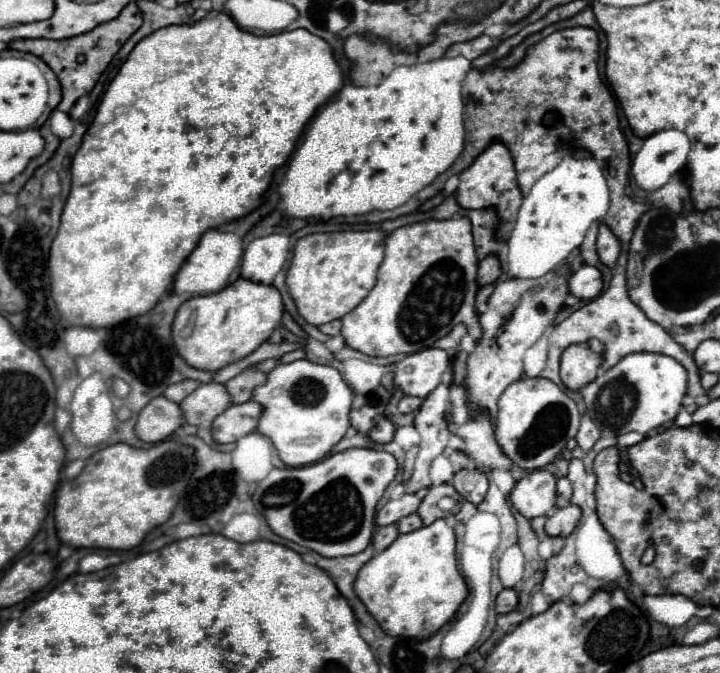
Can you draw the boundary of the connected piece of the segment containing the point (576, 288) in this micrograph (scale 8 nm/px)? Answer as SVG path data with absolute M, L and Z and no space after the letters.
M582 265L570 277L570 293L580 299L594 299L602 291L602 273L592 265Z

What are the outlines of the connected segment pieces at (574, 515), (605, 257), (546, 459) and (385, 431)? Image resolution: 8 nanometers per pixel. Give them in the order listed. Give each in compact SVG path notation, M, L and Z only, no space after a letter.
M570 503L566 507L560 507L560 509L554 511L552 517L548 517L546 533L552 535L552 537L556 537L556 535L566 537L566 535L570 535L574 531L574 527L578 525L580 517L582 517L582 509L578 505Z
M600 223L600 233L598 233L598 255L600 261L614 267L618 255L620 255L620 241L618 237L608 229L606 223Z
M522 377L514 381L498 401L496 439L514 465L534 471L554 461L580 427L576 403L554 383L544 377Z
M382 419L368 435L370 439L374 439L376 443L390 443L394 439L394 433L396 433L396 427L390 419Z

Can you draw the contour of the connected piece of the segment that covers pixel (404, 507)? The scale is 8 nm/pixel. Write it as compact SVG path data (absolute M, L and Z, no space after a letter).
M404 495L400 499L390 499L378 513L376 513L376 525L390 525L390 523L398 523L402 517L416 513L416 509L420 507L420 499L416 495Z

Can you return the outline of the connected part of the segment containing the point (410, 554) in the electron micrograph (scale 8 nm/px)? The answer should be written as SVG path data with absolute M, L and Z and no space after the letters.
M438 519L428 527L398 535L388 549L376 553L360 569L354 591L388 635L428 639L456 615L468 597L468 587L456 565L454 529Z

